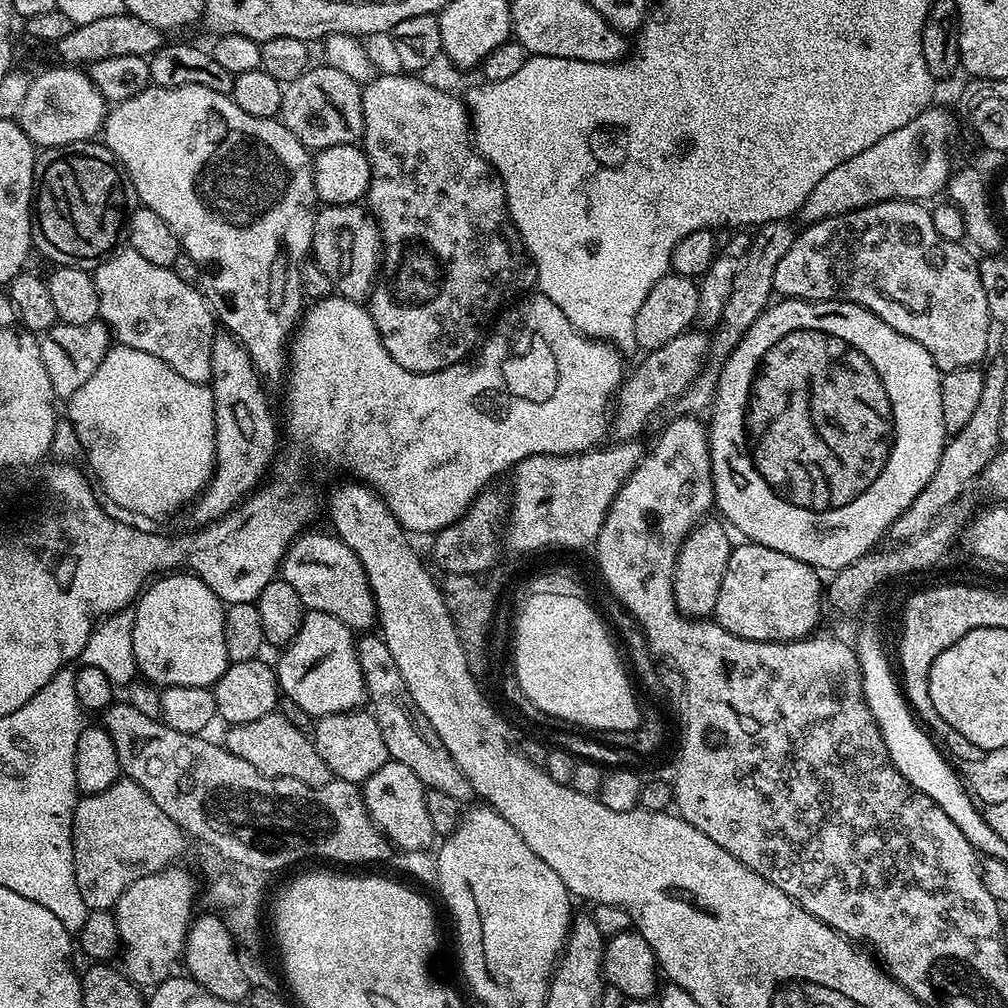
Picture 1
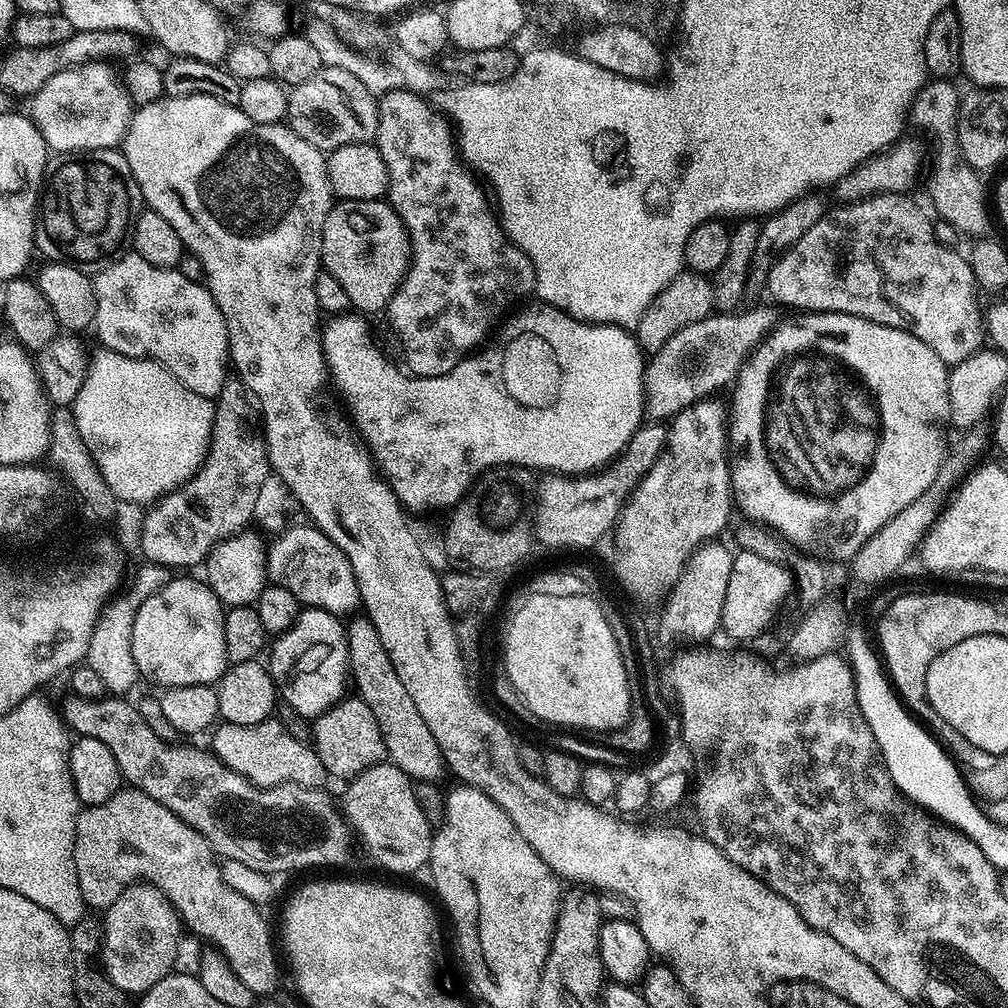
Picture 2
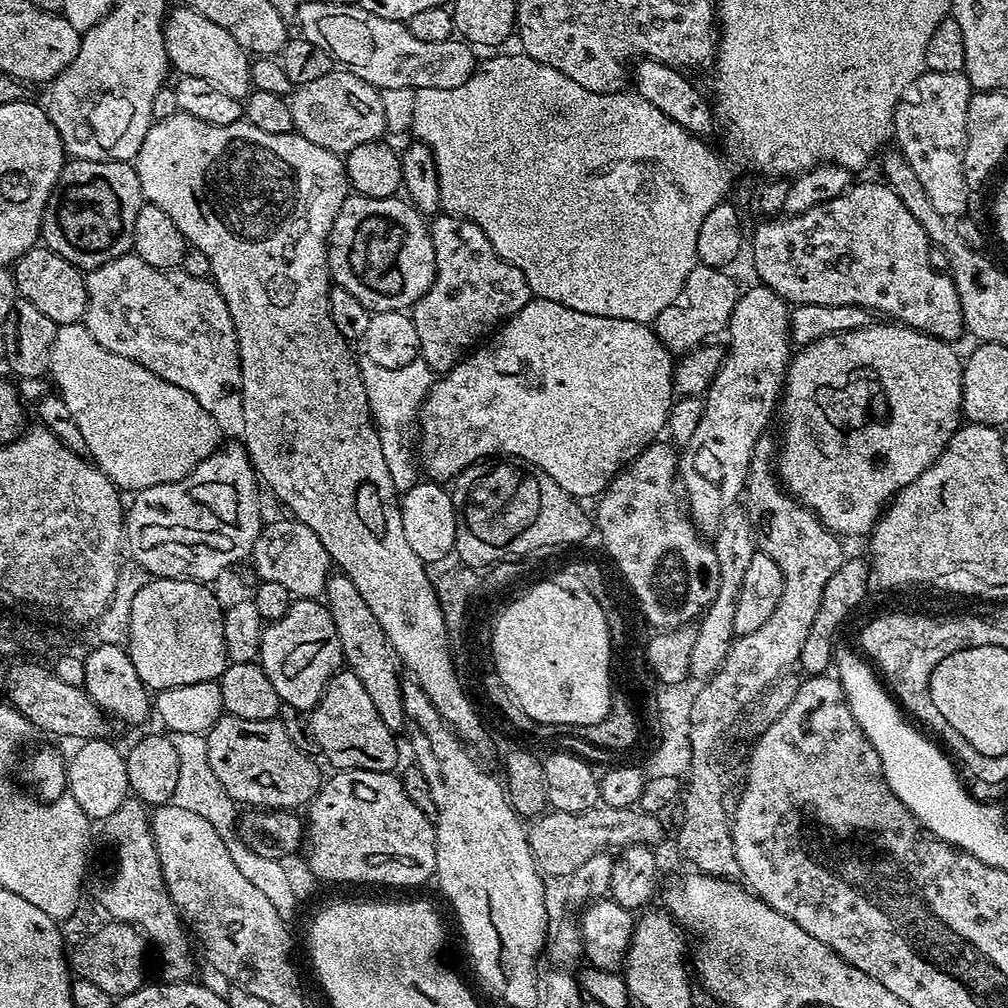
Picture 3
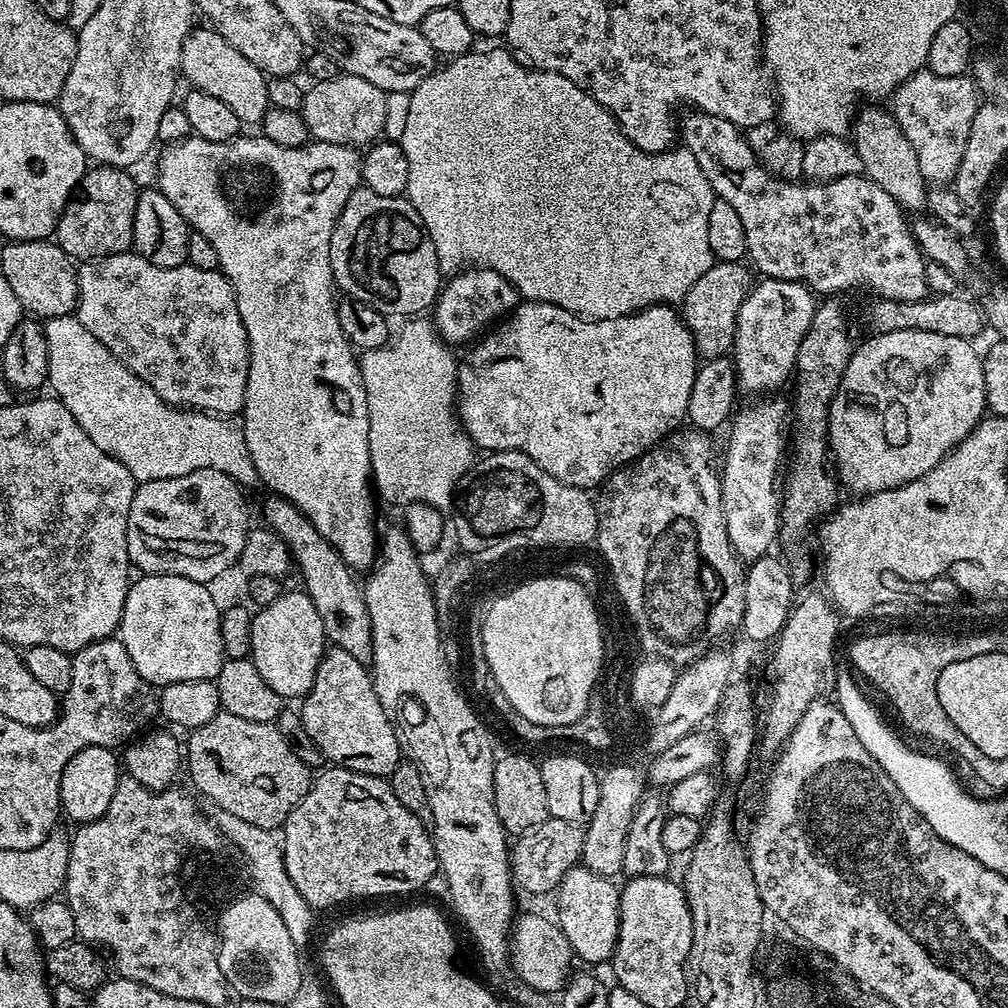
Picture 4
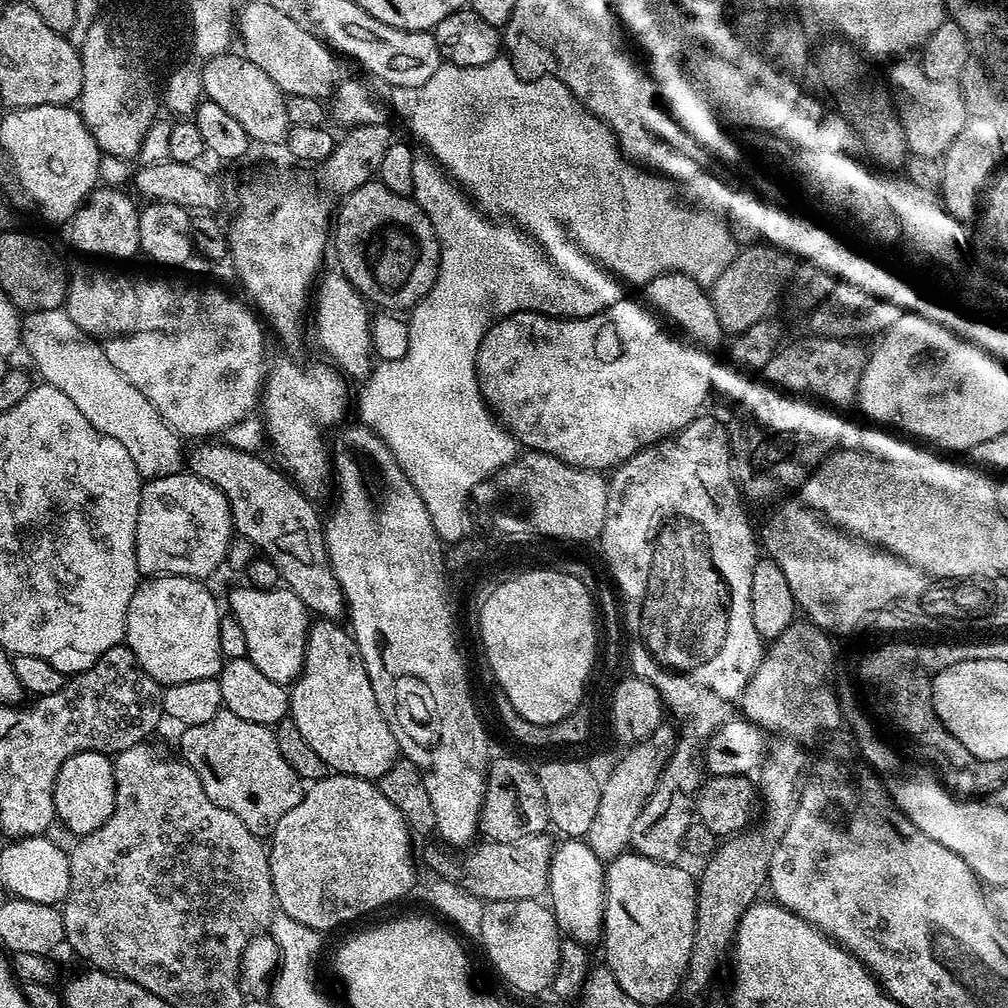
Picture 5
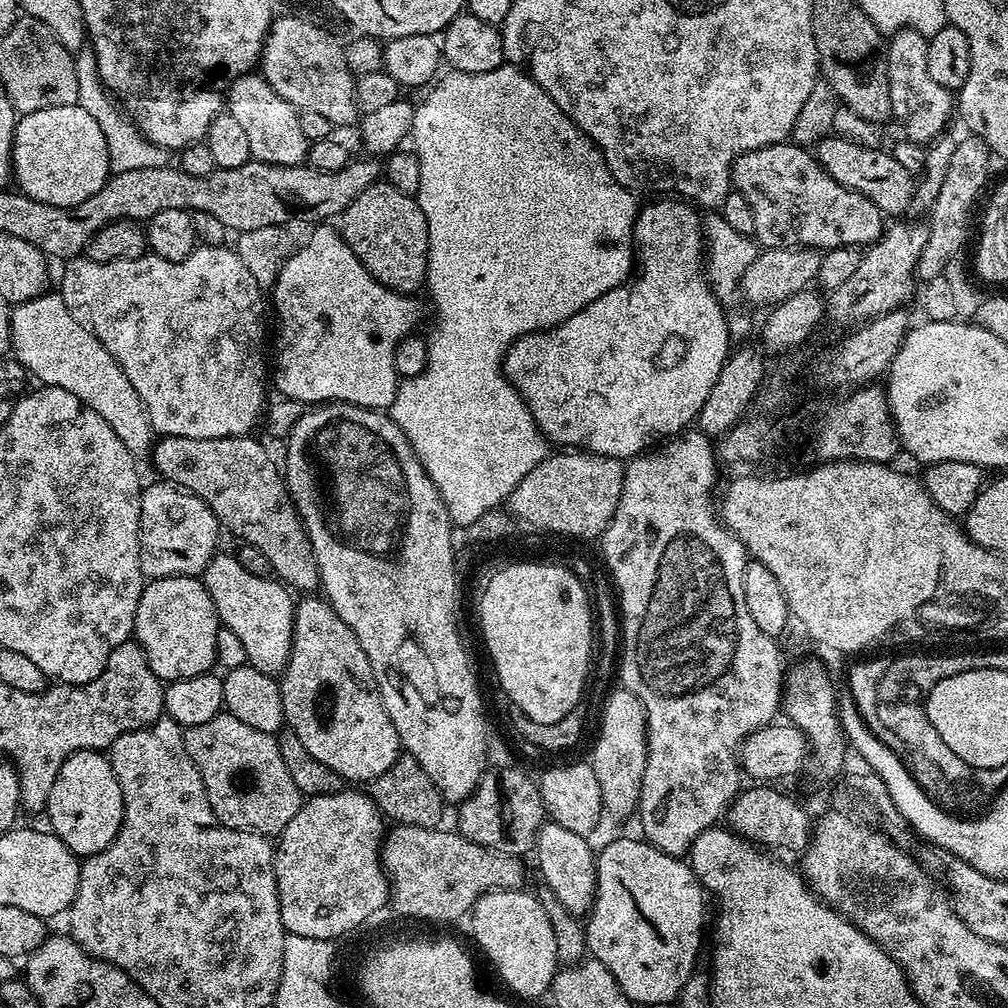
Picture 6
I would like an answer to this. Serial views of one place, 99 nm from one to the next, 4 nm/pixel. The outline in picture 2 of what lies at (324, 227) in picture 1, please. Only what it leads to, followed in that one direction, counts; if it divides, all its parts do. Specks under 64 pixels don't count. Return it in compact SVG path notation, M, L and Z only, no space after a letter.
M387 199L340 200L333 203L330 214L326 214L326 226L322 226L320 263L323 271L338 278L357 313L383 313L408 275L412 239Z

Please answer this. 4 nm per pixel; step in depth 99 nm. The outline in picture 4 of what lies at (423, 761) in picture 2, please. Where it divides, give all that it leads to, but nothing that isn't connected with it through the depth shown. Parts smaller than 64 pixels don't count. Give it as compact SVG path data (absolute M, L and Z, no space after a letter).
M275 494L267 497L264 504L264 520L271 531L277 532L288 544L291 559L300 567L300 580L303 591L314 602L314 610L318 610L318 618L322 618L324 635L329 645L346 650L346 654L354 654L354 658L365 662L372 658L372 623L366 610L364 590L361 581L355 580L353 569L349 568L336 550L314 530L312 523L288 500Z

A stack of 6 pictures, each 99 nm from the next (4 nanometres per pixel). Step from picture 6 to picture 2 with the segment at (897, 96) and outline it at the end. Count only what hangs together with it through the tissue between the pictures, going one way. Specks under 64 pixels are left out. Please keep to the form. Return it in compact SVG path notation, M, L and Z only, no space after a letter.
M932 78L920 87L908 109L907 119L924 135L928 148L932 151L932 165L928 168L928 196L932 199L931 211L937 212L939 219L957 229L968 238L989 235L992 220L988 217L990 196L984 193L981 173L966 162L960 152L956 137L956 120L960 116L961 89L952 85L948 78Z

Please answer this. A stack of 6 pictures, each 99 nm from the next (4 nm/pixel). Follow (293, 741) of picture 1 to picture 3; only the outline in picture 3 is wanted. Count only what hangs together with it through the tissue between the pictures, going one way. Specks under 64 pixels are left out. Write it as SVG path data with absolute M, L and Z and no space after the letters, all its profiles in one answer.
M225 714L206 735L210 770L237 805L248 804L244 806L252 810L296 810L320 790L322 775L317 761L290 742L279 718L247 720Z

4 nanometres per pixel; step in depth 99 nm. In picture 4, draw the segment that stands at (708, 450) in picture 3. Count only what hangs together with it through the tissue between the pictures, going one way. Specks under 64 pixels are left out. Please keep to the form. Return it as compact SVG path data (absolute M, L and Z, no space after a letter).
M764 278L753 283L742 302L742 310L738 310L730 353L736 370L736 387L741 393L772 394L787 380L789 383L796 371L798 346L802 346L802 338L806 338L810 322L814 322L817 307L817 297L802 282Z

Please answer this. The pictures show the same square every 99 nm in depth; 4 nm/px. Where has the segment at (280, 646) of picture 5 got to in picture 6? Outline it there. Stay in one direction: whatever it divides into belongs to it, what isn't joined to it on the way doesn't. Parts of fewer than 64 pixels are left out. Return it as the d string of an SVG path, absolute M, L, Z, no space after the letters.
M232 554L213 556L204 567L202 579L221 625L238 634L248 663L267 676L279 677L288 665L292 649L292 623L296 617L293 593L279 579L254 578Z

